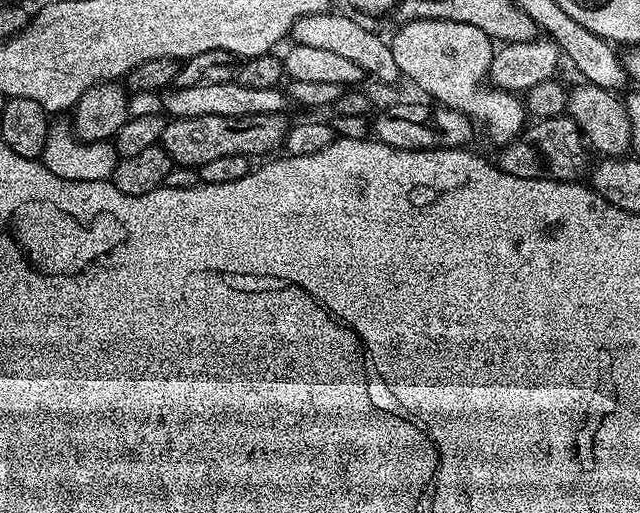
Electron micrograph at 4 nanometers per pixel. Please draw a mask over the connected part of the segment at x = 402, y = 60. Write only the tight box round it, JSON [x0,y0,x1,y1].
[389,20,529,144]

